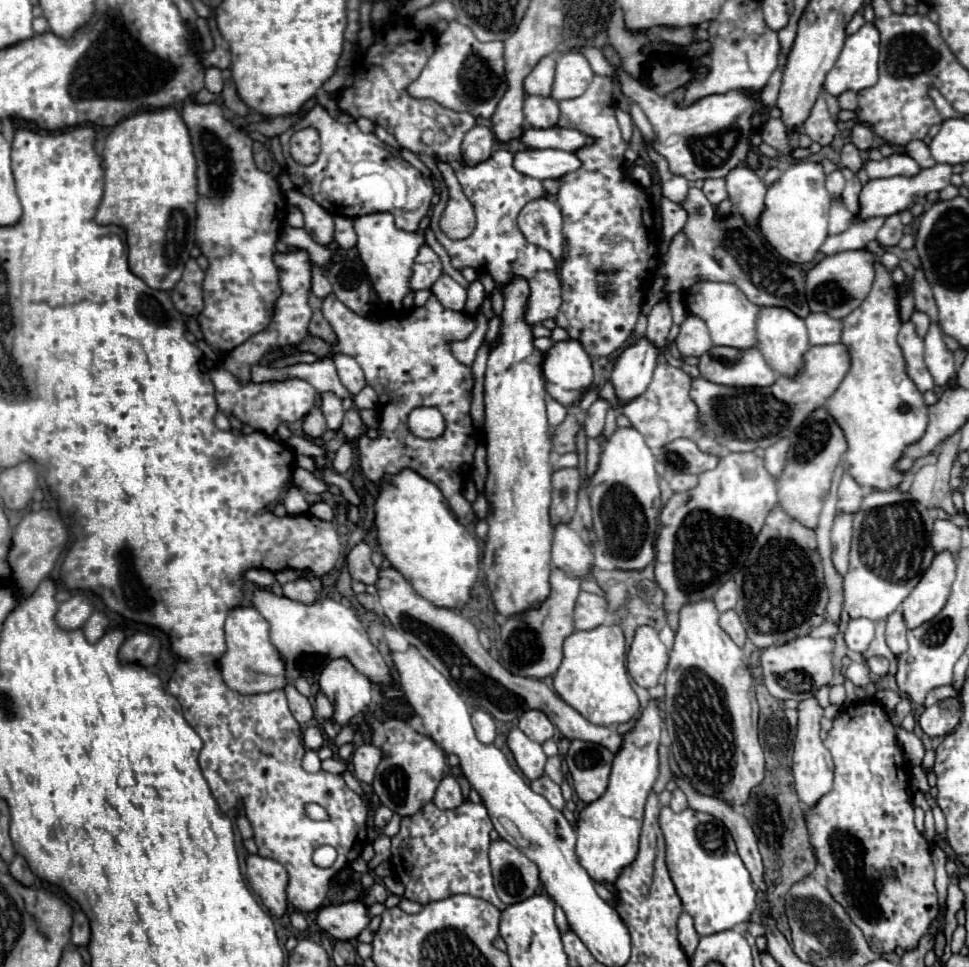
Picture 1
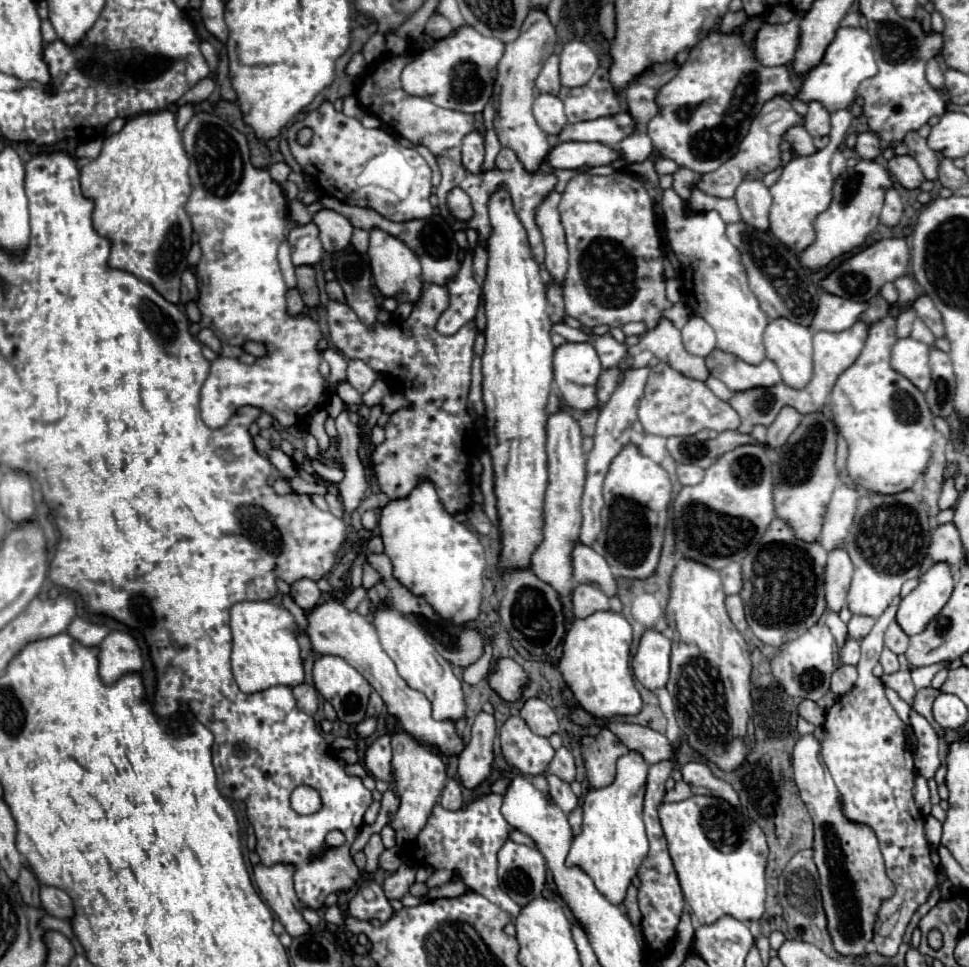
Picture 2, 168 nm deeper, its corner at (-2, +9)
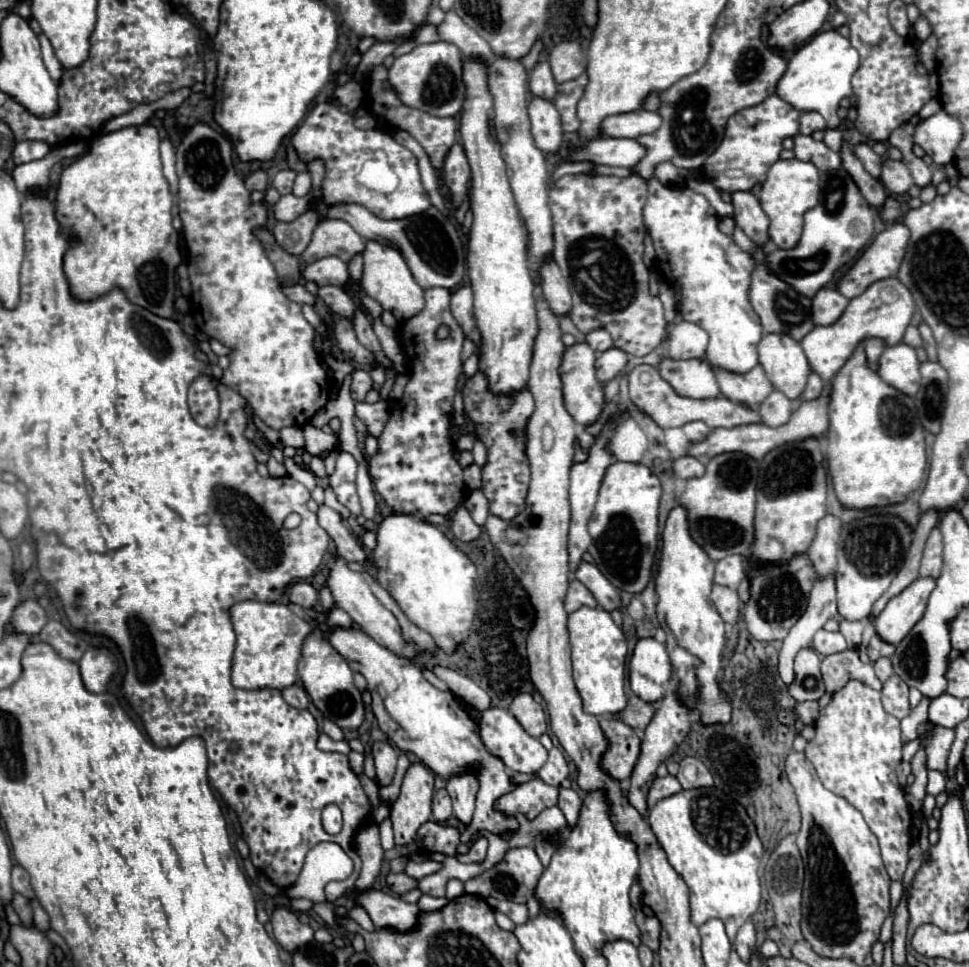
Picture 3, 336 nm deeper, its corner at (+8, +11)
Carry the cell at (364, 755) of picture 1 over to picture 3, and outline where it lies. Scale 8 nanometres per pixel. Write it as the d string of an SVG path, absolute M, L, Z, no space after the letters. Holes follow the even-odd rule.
M381 741L381 743L375 743L371 747L371 753L375 757L375 767L377 767L377 779L379 779L379 785L389 785L393 781L393 775L395 775L395 767L397 767L397 751Z

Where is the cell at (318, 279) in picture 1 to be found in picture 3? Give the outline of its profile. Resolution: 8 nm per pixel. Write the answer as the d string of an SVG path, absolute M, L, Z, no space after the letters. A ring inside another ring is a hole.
M325 285L325 287L319 289L319 297L331 307L333 313L337 313L337 315L341 315L341 317L347 317L349 321L353 319L355 303L353 303L353 299L351 299L341 287Z

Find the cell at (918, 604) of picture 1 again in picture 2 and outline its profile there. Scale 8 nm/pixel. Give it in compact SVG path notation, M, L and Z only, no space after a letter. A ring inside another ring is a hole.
M933 563L921 577L919 585L901 601L897 623L907 635L917 635L943 609L953 593L953 571L949 563Z

